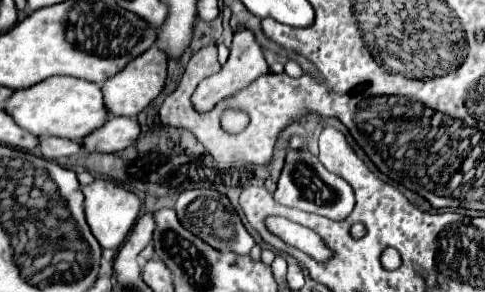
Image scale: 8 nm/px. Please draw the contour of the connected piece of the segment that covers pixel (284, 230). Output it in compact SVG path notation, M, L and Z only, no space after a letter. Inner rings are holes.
M267 217L265 225L269 227L269 231L275 237L279 237L287 245L311 255L315 261L321 261L321 263L329 261L331 249L311 229L307 229L307 227L299 225L299 223L293 223L293 221L285 219L285 217Z

